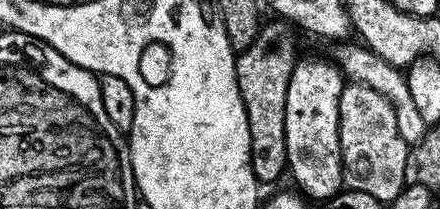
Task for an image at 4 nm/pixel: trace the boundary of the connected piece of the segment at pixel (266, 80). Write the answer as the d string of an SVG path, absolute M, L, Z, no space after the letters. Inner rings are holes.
M271 18L259 29L248 49L235 57L235 77L243 105L247 107L251 169L260 185L279 180L288 171L285 150L285 94L289 94L289 78L300 59L296 29L282 18Z

